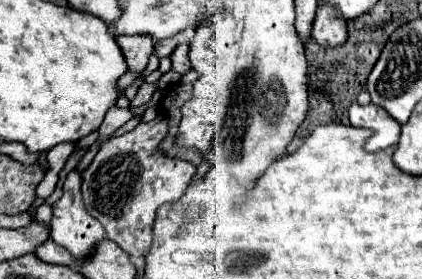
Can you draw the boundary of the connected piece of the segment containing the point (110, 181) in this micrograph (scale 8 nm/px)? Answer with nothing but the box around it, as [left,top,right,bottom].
[82,115,196,257]

